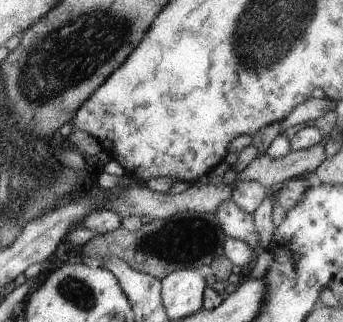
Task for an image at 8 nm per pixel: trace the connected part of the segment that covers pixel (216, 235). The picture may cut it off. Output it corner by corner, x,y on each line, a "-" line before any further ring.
186,210
167,218
153,218
135,230
120,226
113,232
96,234
86,242
81,252
86,265
100,268
105,258
116,256
127,261
137,272
150,274
161,281
176,270
210,267
216,256
224,254
226,236
216,214

